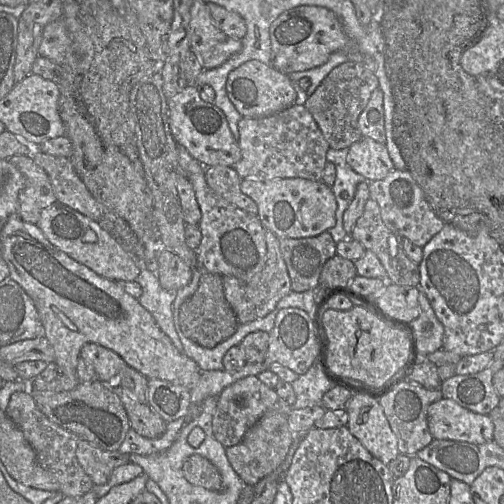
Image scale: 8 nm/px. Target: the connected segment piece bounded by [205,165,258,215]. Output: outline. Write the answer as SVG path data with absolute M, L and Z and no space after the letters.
M206 167L205 176L208 186L218 196L249 214L258 215L256 203L241 191L242 179L233 167Z

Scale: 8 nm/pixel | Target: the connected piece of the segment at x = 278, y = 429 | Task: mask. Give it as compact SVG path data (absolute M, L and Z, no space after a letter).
M267 412L247 431L237 445L226 448L226 456L243 483L254 486L283 463L294 440L294 435L285 415L278 412Z

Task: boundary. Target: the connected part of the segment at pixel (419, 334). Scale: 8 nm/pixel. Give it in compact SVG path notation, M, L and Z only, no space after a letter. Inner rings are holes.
M419 291L420 314L411 323L414 328L417 348L422 357L442 348L444 328L436 317L423 291Z

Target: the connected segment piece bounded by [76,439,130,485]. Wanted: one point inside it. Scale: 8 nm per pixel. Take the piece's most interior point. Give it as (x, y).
(98, 464)

